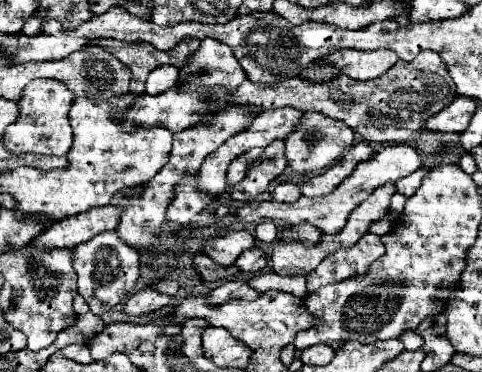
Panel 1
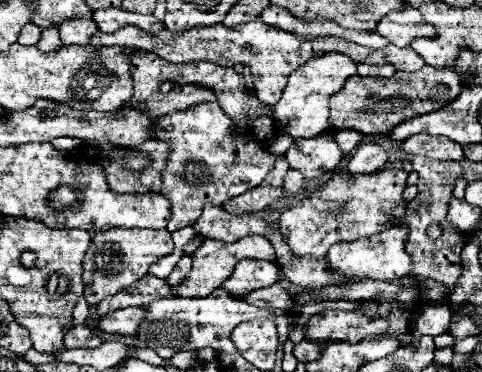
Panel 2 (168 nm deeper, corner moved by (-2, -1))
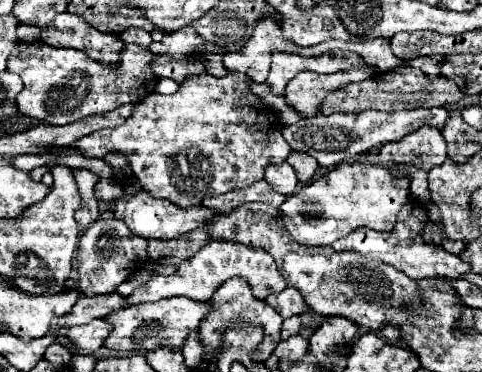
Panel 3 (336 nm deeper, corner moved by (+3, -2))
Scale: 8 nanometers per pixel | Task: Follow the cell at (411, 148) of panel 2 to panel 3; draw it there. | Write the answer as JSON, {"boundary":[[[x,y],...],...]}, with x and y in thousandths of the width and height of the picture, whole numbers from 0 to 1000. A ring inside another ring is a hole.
{"boundary":[[[878,336],[873,347],[840,363],[832,379],[795,390],[782,427],[795,444],[853,438],[878,460],[890,460],[927,427],[927,384],[911,347]]]}

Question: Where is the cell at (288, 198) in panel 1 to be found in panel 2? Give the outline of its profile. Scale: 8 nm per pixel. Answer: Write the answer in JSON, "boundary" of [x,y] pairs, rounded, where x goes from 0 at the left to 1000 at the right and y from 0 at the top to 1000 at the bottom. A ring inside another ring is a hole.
{"boundary":[[[602,452],[598,468],[593,468],[593,478],[589,478],[589,511],[598,522],[618,522],[627,511],[627,500],[631,500],[631,473],[618,457]]]}

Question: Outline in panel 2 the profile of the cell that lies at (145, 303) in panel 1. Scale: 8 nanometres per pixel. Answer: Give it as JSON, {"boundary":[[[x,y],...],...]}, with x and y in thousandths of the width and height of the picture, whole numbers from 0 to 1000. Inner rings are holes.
{"boundary":[[[299,828],[245,833],[245,839],[212,849],[199,871],[199,887],[220,892],[220,898],[241,898],[241,903],[274,903],[295,849],[299,849]]]}

